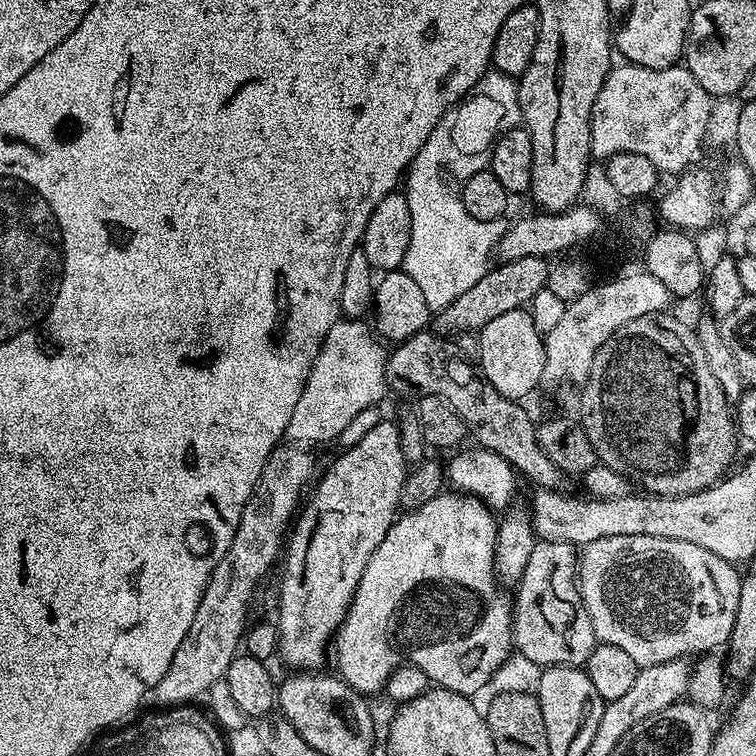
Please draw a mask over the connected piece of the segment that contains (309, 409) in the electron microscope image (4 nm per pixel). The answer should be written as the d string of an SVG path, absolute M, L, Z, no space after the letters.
M341 318L334 326L330 326L330 334L322 342L322 350L306 378L306 386L302 390L302 398L298 398L298 406L294 406L294 414L290 414L290 426L286 433L289 441L300 446L313 446L324 444L327 440L339 441L342 430L354 422L354 417L362 410L377 407L383 398L384 392L389 391L386 382L386 362L388 352L380 345L381 337L371 328L364 325L363 319L349 320Z

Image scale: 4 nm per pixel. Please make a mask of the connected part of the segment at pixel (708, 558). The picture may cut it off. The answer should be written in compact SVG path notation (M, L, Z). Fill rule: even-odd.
M615 536L614 538L598 538L594 542L583 545L578 556L580 597L584 603L586 614L590 614L590 622L594 626L597 641L626 650L626 654L630 654L630 658L634 658L634 662L639 668L649 668L650 666L658 666L662 662L688 658L691 657L691 652L708 654L713 650L720 650L716 648L723 649L727 645L728 639L732 637L734 630L734 614L738 608L741 573L735 563L728 563L720 557L719 551L712 549L711 552L710 549L711 547L702 544L666 538L665 536Z

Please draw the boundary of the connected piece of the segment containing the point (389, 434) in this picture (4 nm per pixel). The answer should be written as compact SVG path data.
M388 418L381 419L378 426L374 426L374 430L370 430L370 434L366 434L366 438L362 438L362 442L354 442L354 446L343 449L339 454L340 457L333 462L328 468L328 473L315 481L314 487L311 489L310 495L307 497L306 503L299 509L298 515L295 517L294 523L290 528L290 535L286 540L286 547L282 552L282 564L284 560L284 573L280 576L280 605L276 608L276 617L274 623L276 625L276 633L280 639L278 649L279 659L284 659L292 670L320 670L324 664L324 659L329 659L330 645L333 643L337 630L340 628L341 622L346 618L348 608L352 604L352 598L358 588L358 582L362 578L362 574L370 558L374 554L374 550L378 550L378 546L382 542L382 538L386 538L386 534L390 530L390 526L397 518L398 509L400 508L400 495L402 494L402 486L404 485L404 477L406 475L406 463L402 454L402 442L400 441L401 425L391 424Z

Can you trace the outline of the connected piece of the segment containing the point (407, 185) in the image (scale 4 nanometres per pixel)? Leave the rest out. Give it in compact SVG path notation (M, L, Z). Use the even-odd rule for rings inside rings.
M486 99L474 100L457 113L449 108L406 169L402 191L410 206L410 242L406 246L402 271L414 278L431 310L450 306L454 298L466 294L478 278L488 273L496 246L508 231L507 219L470 218L460 201L459 191L448 181L448 172L463 182L466 177L489 167L490 150L484 144L496 126L498 115L500 108Z

